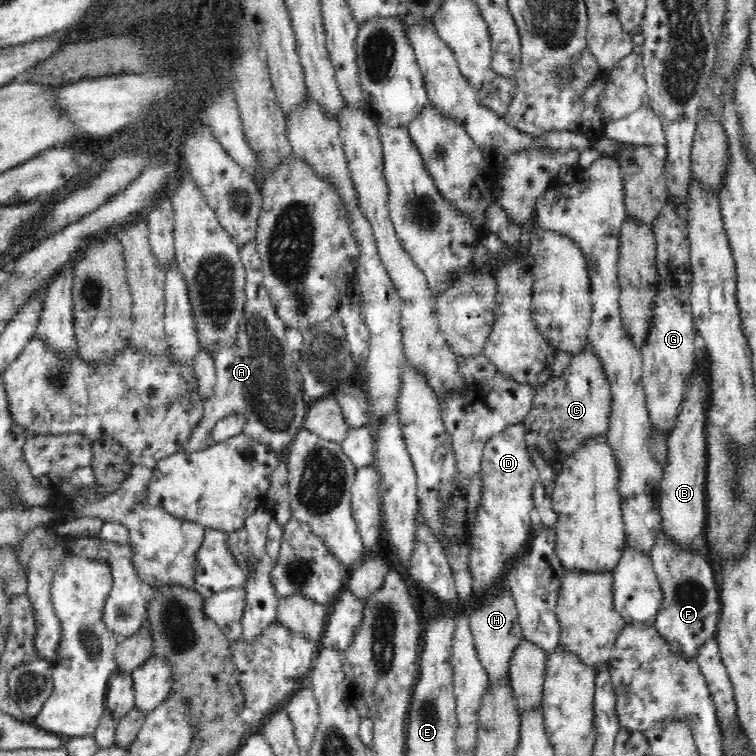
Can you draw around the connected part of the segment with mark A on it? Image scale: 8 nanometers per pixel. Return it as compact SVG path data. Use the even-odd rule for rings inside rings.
M248 242L239 250L245 270L247 298L243 319L239 322L239 333L233 345L221 348L213 358L216 377L214 390L203 402L201 421L192 430L190 442L184 444L184 452L207 450L213 446L215 443L210 440L210 434L215 424L221 418L240 413L244 415L243 433L249 438L260 440L280 454L281 462L288 464L290 446L307 417L306 400L296 382L298 369L288 368L284 364L284 356L288 356L291 349L284 335L287 328L276 314L275 306L263 285L263 270L257 243Z

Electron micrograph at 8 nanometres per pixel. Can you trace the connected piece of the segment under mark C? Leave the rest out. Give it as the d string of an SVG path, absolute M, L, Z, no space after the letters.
M584 345L582 350L571 355L569 365L560 376L552 374L537 393L532 408L524 420L525 441L528 448L533 448L558 473L561 464L568 456L596 435L607 435L611 409L612 391L606 378L600 357L592 351L592 345Z

